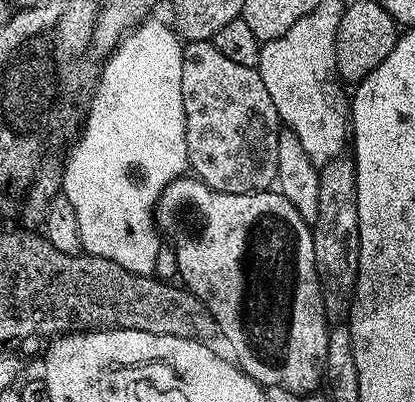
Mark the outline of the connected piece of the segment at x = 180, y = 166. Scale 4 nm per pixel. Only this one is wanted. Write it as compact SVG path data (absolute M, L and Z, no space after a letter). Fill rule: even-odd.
M145 18L120 41L98 72L96 90L83 125L84 137L72 148L64 168L62 194L70 198L78 218L80 247L130 270L151 276L157 270L161 233L154 219L154 209L162 190L172 180L189 171L186 150L186 126L182 106L182 54L184 44L167 23Z

